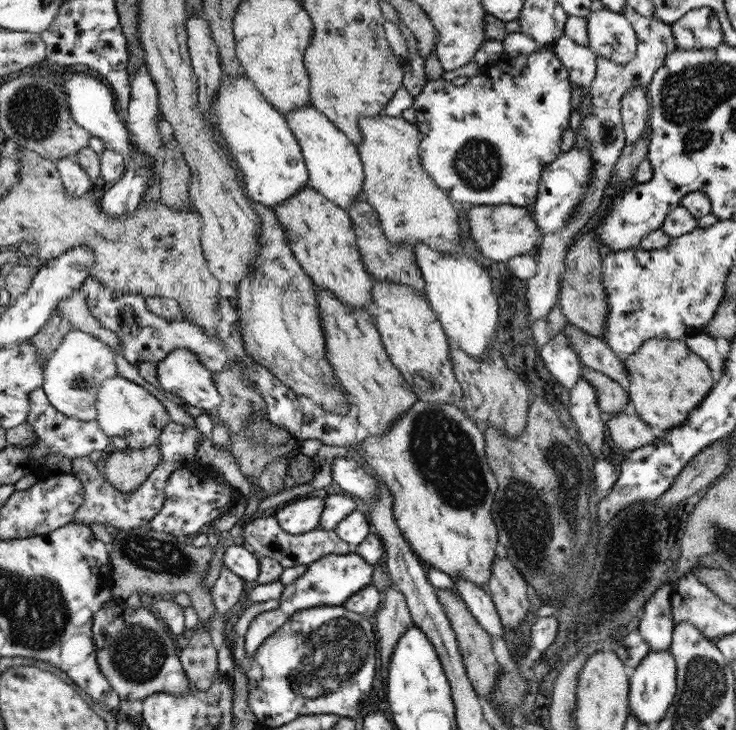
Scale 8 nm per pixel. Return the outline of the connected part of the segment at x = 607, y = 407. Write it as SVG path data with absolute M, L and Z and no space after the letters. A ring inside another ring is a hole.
M584 366L581 377L588 380L596 390L597 403L601 413L604 414L604 420L631 410L628 390L618 382Z

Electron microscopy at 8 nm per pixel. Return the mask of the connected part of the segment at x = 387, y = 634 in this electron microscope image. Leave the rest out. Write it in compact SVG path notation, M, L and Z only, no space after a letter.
M388 587L383 593L380 608L376 616L376 632L380 636L381 646L381 675L385 685L388 684L388 663L392 651L400 636L412 626L412 617L406 605L406 597L402 592Z

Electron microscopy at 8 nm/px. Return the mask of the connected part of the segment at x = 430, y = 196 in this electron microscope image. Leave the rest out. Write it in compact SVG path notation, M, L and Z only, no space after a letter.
M386 115L358 118L362 145L357 148L363 164L362 192L378 213L382 230L392 246L426 244L444 256L461 253L462 230L459 209L446 191L422 167L420 131L416 124L403 117Z

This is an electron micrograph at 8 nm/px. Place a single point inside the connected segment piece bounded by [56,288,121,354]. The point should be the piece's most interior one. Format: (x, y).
(74, 308)

